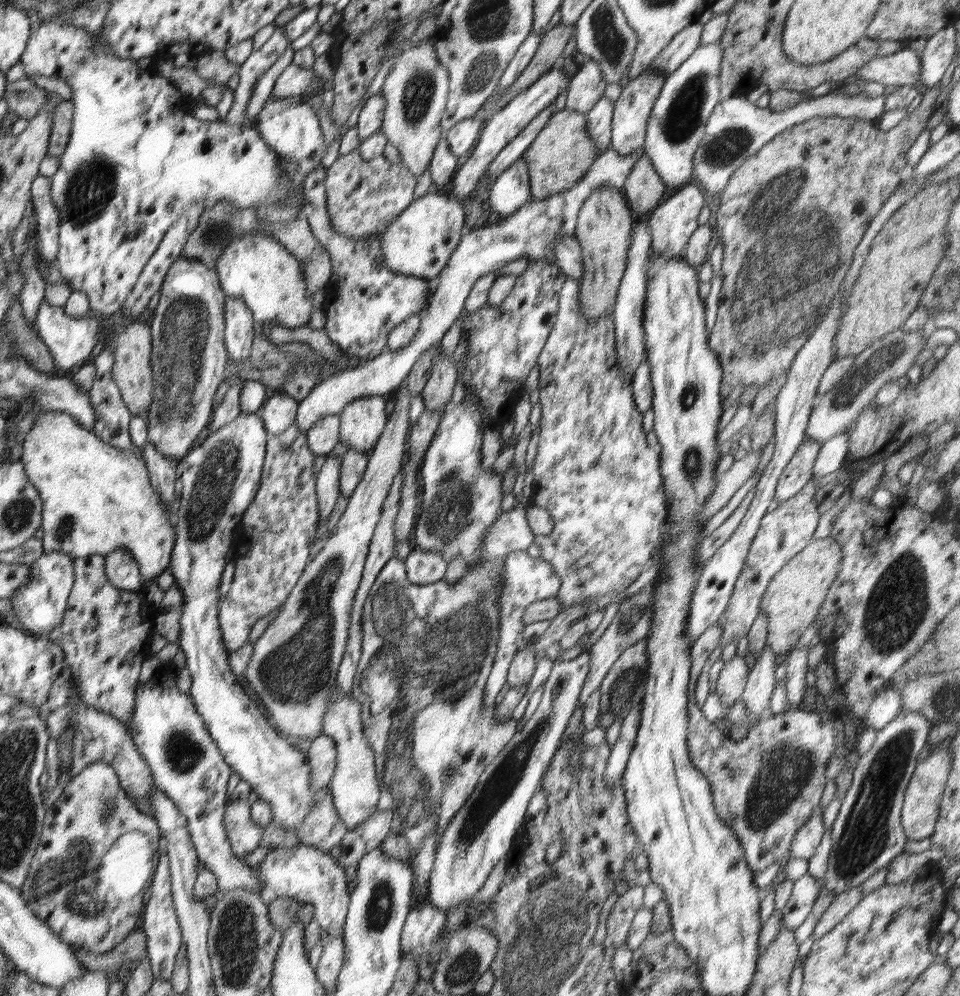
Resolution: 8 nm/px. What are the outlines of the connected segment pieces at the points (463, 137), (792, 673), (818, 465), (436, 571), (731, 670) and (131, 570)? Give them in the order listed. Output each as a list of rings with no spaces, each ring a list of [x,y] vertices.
[[[478,115],[454,124],[448,133],[444,134],[452,154],[459,157],[466,152],[472,152],[484,127],[484,120]]]
[[[808,647],[794,648],[788,653],[788,668],[786,671],[786,690],[788,709],[798,709],[798,705],[804,702],[804,690],[808,687],[805,681],[808,668]]]
[[[845,432],[823,442],[812,467],[813,477],[824,476],[838,470],[848,451],[849,440]]]
[[[411,549],[405,560],[405,573],[412,585],[436,583],[444,577],[448,562],[436,550]]]
[[[736,656],[730,661],[726,661],[717,680],[716,692],[723,702],[729,707],[741,698],[745,689],[749,669],[742,656]]]
[[[117,548],[111,554],[105,555],[105,572],[108,574],[110,585],[126,592],[142,592],[140,568],[129,550]]]

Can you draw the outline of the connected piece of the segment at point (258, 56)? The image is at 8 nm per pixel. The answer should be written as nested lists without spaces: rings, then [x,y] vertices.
[[[283,27],[276,29],[268,41],[252,54],[240,66],[237,72],[238,86],[233,90],[234,104],[222,122],[228,125],[247,124],[246,106],[252,98],[260,77],[285,53],[290,47]]]

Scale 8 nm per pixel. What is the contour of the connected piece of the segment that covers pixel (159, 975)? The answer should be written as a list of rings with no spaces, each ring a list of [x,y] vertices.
[[[160,853],[158,858],[158,869],[153,872],[150,880],[150,899],[145,905],[143,921],[143,931],[147,936],[147,951],[153,980],[170,980],[175,965],[176,955],[183,943],[181,928],[175,906],[171,895],[171,876],[168,870],[168,855]]]

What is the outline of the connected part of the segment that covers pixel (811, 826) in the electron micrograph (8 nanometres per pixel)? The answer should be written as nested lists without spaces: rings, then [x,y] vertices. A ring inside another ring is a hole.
[[[819,807],[814,810],[812,816],[804,823],[804,826],[799,828],[798,832],[795,832],[793,842],[790,845],[792,858],[801,858],[810,863],[810,858],[814,856],[824,831],[825,828]]]

